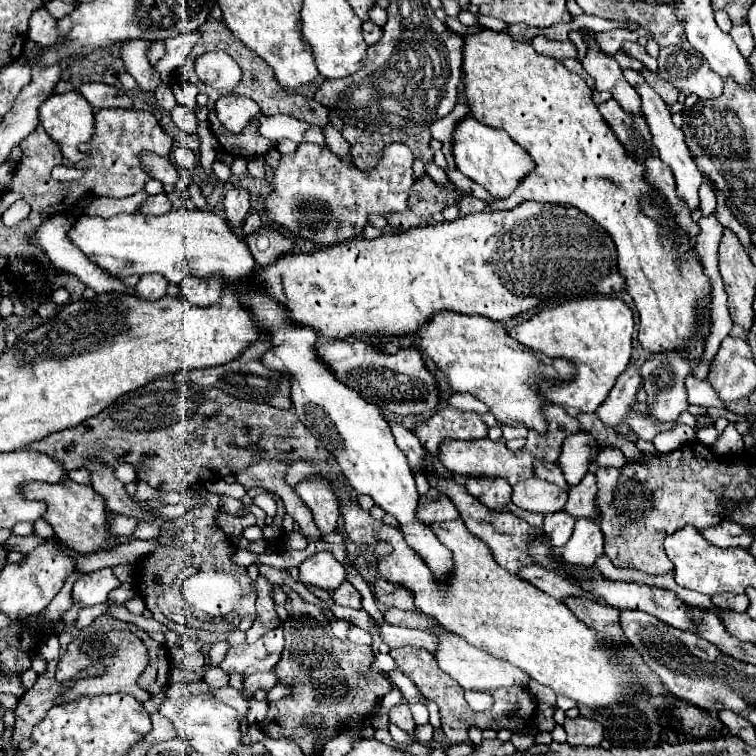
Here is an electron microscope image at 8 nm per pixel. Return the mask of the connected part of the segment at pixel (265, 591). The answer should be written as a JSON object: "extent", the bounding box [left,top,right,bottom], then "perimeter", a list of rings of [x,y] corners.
{"extent":[247,576,281,642],"perimeter":[[[259,576],[257,578],[257,618],[253,622],[253,626],[247,630],[247,642],[255,642],[259,636],[263,636],[267,630],[277,628],[281,624],[277,612],[275,612],[275,604],[271,600],[271,584]]]}

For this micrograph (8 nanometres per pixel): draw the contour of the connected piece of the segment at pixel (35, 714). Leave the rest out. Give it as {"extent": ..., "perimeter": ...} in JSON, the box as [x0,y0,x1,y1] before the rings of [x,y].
{"extent":[11,662,76,750],"perimeter":[[[47,662],[47,668],[43,674],[39,674],[37,682],[33,684],[31,690],[27,690],[15,708],[17,712],[17,722],[11,738],[11,748],[17,750],[19,742],[31,738],[31,730],[43,720],[47,710],[53,706],[53,700],[60,696],[63,685],[68,688],[73,686],[76,679],[67,682],[55,682],[55,662]]]}

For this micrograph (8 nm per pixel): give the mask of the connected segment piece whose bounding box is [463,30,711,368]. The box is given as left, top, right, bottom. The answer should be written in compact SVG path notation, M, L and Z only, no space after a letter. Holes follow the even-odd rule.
M483 30L483 32L479 32L479 34L469 36L469 38L465 40L463 58L465 58L465 60L463 60L463 70L465 70L465 94L467 94L467 102L469 102L469 108L471 108L473 118L477 118L479 122L483 122L483 124L489 126L489 128L505 130L505 132L511 136L511 140L515 140L521 148L525 148L525 150L533 156L533 160L535 160L535 164L537 164L535 170L533 170L533 174L529 174L509 198L497 200L497 202L491 204L489 208L491 208L491 210L509 210L509 208L519 206L519 204L525 202L525 200L535 200L535 202L551 202L551 204L575 206L577 210L581 210L583 214L587 214L591 220L595 220L595 222L613 238L613 242L615 242L615 248L617 248L617 268L619 268L621 276L625 278L625 290L629 292L629 296L631 296L633 302L635 302L635 308L639 310L639 336L637 336L637 338L639 338L639 344L641 344L645 350L649 350L651 354L675 350L675 352L679 352L685 360L689 360L691 368L695 368L695 366L701 362L703 350L705 350L703 338L699 338L699 336L705 336L705 332L707 332L707 330L705 330L705 322L711 322L709 318L699 316L699 314L697 314L697 308L699 308L699 304L701 304L703 300L705 300L705 306L711 304L711 280L709 280L709 278L705 276L705 272L703 272L703 264L699 262L699 256L695 254L695 244L689 240L689 234L675 222L675 218L673 218L673 214L671 214L671 208L667 206L667 200L645 180L645 166L637 164L637 160L633 160L633 158L625 152L623 144L619 144L619 140L615 138L613 130L605 124L603 116L599 114L597 104L593 102L593 90L585 84L585 80L583 80L581 76L569 72L569 70L563 66L561 60L555 60L555 58L549 58L549 56L537 54L529 42L513 40L507 32ZM643 198L647 198L653 206L659 206L661 210L667 210L667 214L671 214L671 226L673 226L673 230L667 230L667 226L659 226L659 222L655 222L653 218L649 218L649 216L643 214L643 210L641 210L641 200L643 200Z

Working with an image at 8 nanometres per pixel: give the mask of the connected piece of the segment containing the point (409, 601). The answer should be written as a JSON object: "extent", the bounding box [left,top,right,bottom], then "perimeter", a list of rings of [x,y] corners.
{"extent":[375,584,415,610],"perimeter":[[[383,584],[383,586],[375,586],[375,592],[379,592],[379,602],[387,608],[395,606],[401,610],[411,610],[415,608],[413,604],[413,594],[409,590],[405,590],[405,586],[395,586],[395,584]]]}

